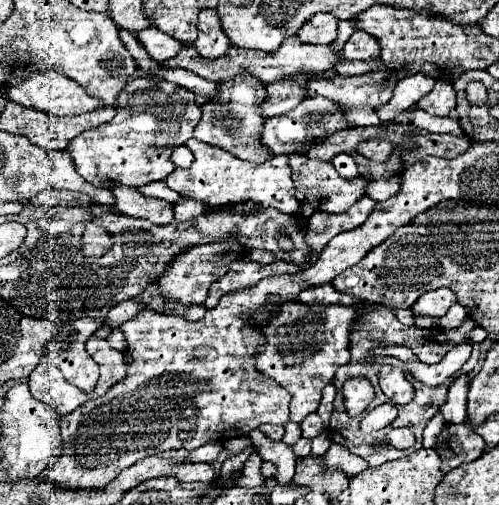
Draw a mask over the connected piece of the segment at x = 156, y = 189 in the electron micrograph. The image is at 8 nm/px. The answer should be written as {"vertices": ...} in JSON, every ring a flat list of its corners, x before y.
{"vertices":[[166,182,146,184,146,186,142,186,138,192,142,192,144,196,152,196,152,198,162,198,162,200,168,200,168,202,172,202,172,204,176,204,176,202,180,200,180,196,178,196,174,190,170,190,170,188,166,186]]}

